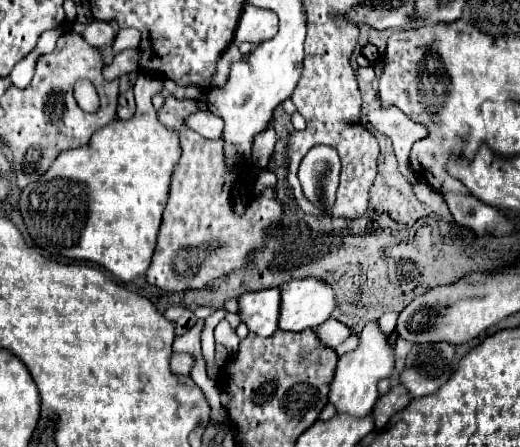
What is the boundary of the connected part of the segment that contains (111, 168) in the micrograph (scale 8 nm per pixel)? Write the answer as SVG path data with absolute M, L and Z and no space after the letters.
M139 71L133 87L139 99L137 113L129 121L113 121L111 125L95 131L87 145L59 153L47 173L21 191L19 211L23 215L27 233L41 249L59 257L99 263L121 281L131 281L139 275L145 275L155 251L155 237L159 233L161 215L167 203L171 169L181 157L179 135L157 119L157 111L151 105L151 97L161 91L161 87L161 77L151 77Z

